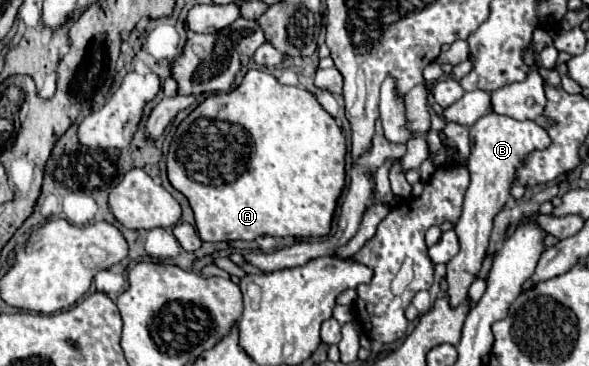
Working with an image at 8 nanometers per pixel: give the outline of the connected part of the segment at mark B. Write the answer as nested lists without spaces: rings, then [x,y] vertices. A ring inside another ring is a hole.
[[[488,113],[474,123],[474,127],[470,129],[470,141],[472,141],[472,147],[470,147],[472,153],[466,161],[466,167],[470,171],[470,185],[464,195],[462,215],[456,223],[460,251],[446,265],[450,307],[458,307],[466,299],[470,285],[478,277],[476,273],[466,269],[482,269],[482,261],[488,253],[492,221],[510,197],[510,187],[516,181],[518,167],[522,167],[522,163],[526,161],[526,155],[530,155],[536,149],[546,149],[552,143],[546,127],[538,125],[536,121],[530,121],[530,119],[516,121],[512,117],[504,117],[496,113]]]

